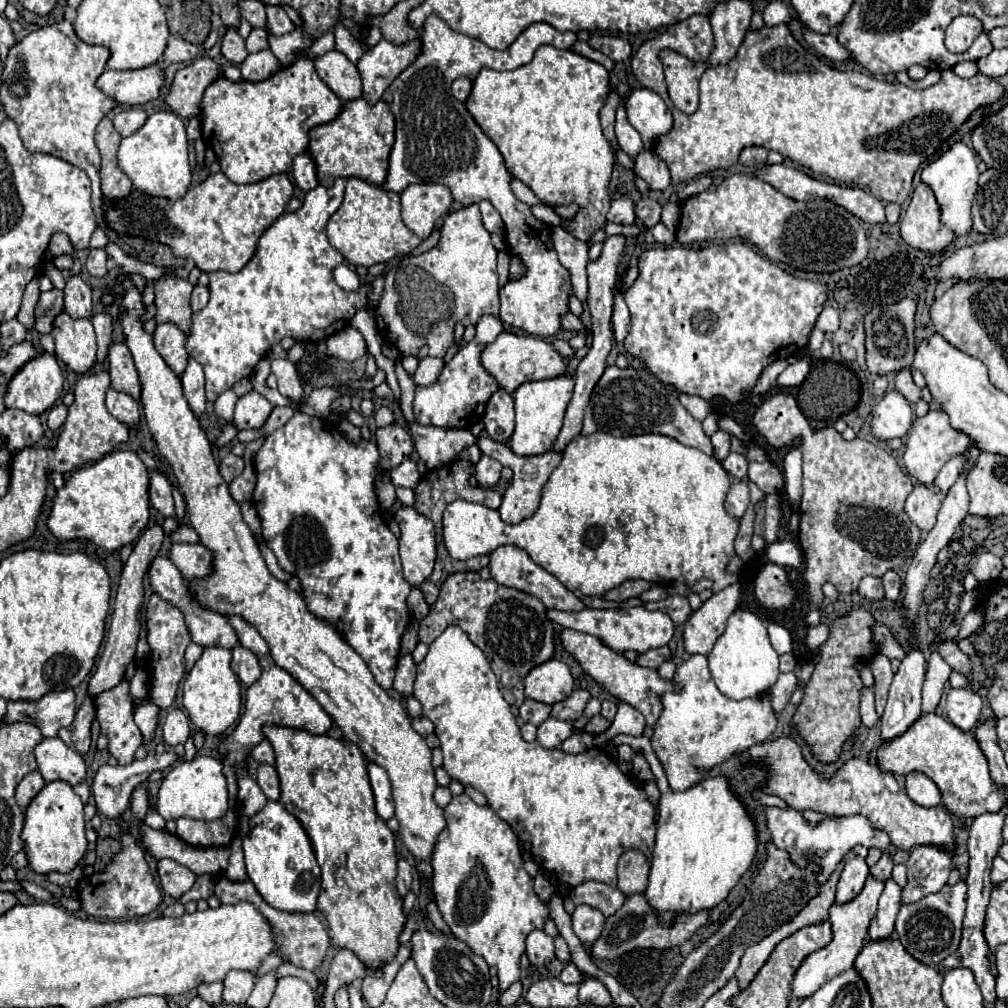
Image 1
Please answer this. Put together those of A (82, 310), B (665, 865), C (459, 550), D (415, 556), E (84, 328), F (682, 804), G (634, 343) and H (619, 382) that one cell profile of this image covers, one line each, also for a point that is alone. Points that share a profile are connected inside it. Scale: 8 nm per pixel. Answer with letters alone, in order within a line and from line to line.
A
B F
C
D
E
G
H

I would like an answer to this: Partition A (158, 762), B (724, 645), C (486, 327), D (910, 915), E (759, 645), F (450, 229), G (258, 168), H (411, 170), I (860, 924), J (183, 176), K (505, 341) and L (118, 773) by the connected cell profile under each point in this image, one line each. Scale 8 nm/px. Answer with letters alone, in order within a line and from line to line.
A L
B E
C
D
F
G
H
I
J
K

